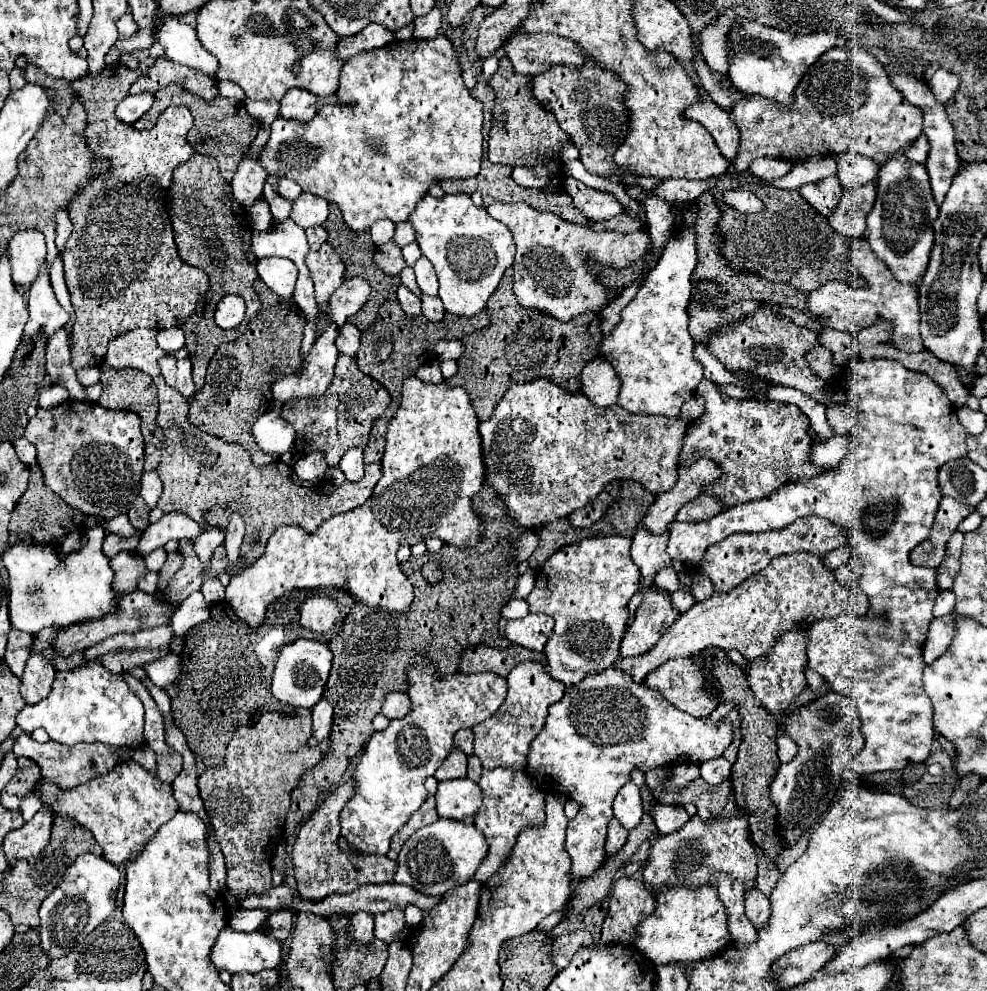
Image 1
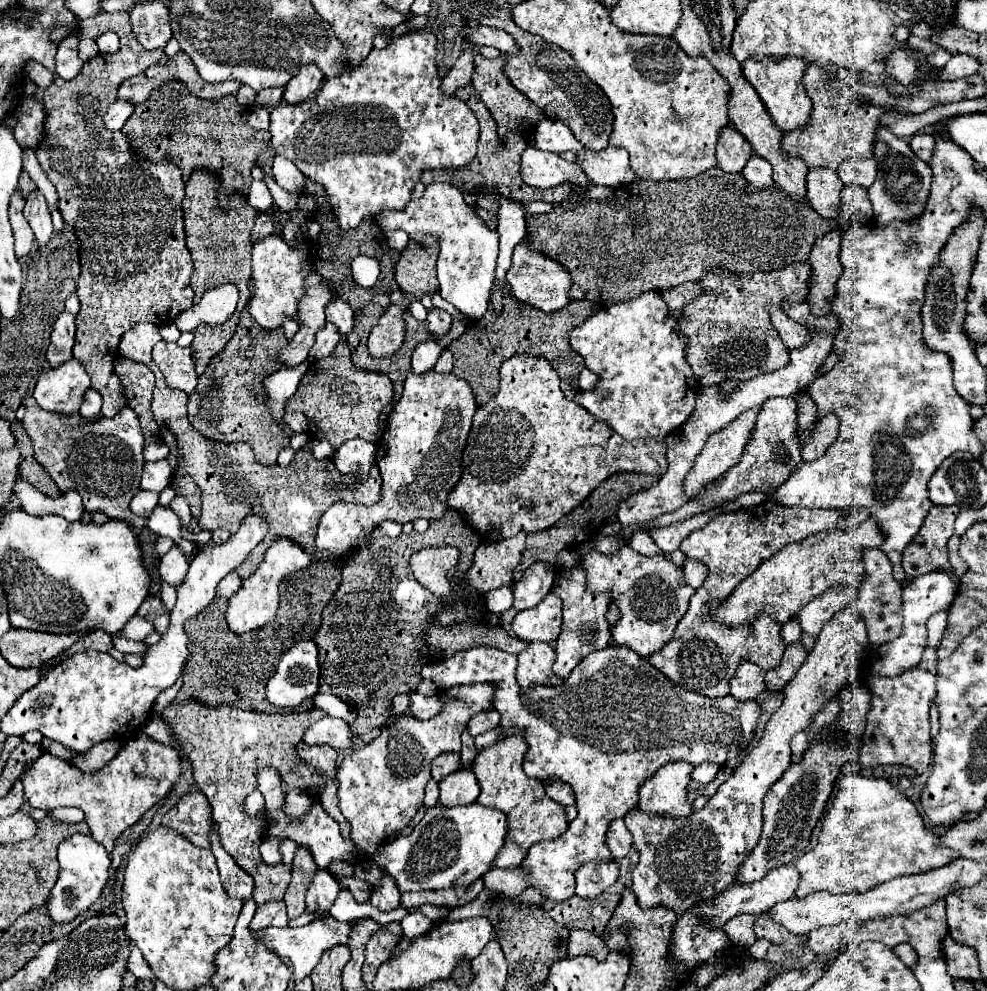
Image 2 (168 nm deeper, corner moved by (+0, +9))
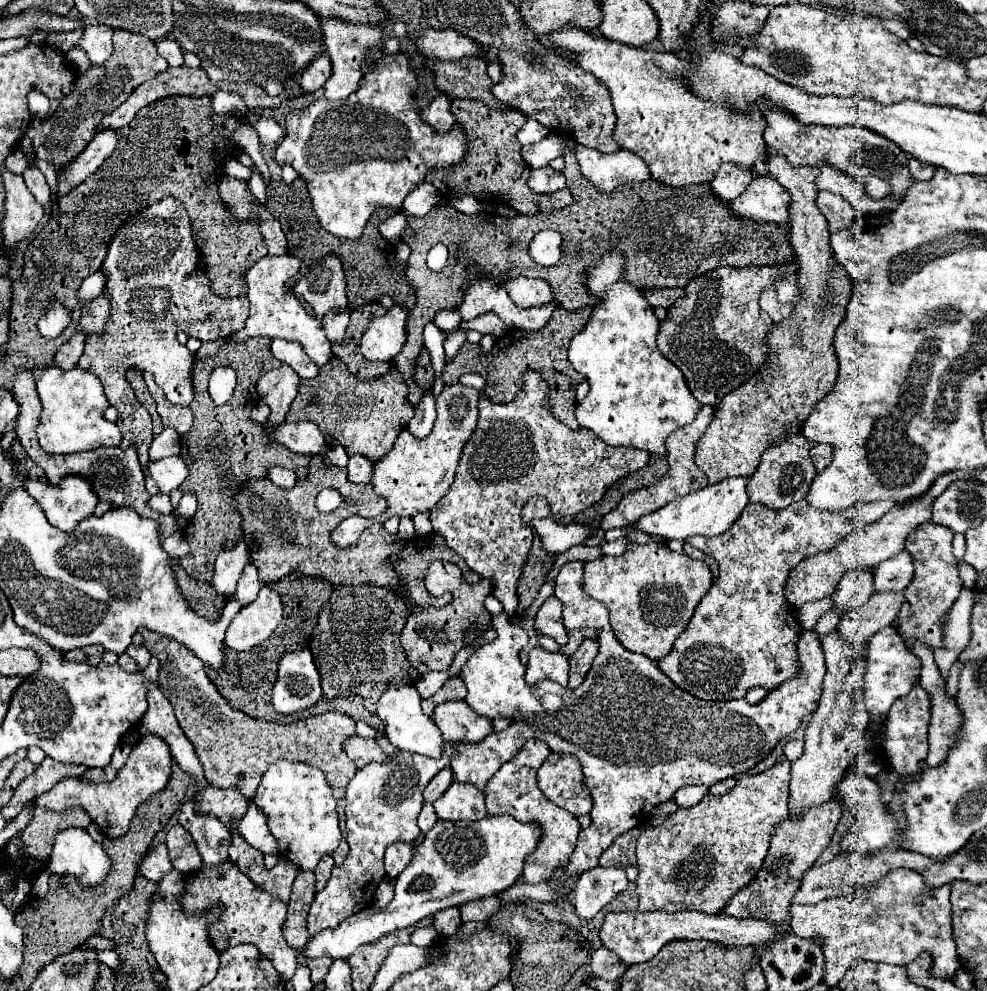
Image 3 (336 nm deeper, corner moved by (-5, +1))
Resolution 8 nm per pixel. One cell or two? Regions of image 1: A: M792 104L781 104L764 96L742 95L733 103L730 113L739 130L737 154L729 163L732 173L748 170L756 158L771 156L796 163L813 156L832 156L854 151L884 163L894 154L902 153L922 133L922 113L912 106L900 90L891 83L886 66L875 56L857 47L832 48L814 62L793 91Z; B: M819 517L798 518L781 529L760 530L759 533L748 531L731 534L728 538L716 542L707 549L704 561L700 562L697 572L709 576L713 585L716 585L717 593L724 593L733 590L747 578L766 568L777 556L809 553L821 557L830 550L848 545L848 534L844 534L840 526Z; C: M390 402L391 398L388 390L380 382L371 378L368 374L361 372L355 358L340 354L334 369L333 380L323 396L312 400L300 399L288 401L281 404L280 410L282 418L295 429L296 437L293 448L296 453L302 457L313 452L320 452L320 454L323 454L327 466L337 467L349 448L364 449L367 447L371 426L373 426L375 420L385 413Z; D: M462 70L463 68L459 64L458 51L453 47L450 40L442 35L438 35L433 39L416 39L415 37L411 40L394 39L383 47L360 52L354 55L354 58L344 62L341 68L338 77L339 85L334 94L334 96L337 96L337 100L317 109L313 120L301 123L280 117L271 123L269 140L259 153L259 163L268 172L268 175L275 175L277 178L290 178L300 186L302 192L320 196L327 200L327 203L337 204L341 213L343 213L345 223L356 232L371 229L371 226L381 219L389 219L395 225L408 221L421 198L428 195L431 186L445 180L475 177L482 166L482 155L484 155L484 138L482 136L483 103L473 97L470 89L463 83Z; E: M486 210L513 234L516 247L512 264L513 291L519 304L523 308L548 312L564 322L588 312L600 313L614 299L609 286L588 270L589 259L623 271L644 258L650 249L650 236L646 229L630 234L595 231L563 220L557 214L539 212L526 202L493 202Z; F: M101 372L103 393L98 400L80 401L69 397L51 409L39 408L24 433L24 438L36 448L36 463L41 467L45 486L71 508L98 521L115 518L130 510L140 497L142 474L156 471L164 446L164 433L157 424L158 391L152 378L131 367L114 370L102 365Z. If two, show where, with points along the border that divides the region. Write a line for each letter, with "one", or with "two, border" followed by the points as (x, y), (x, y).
A: one
B: one
C: one
D: one
E: one
F: two, border (95, 401), (109, 409), (133, 411), (138, 416), (143, 437), (144, 471)

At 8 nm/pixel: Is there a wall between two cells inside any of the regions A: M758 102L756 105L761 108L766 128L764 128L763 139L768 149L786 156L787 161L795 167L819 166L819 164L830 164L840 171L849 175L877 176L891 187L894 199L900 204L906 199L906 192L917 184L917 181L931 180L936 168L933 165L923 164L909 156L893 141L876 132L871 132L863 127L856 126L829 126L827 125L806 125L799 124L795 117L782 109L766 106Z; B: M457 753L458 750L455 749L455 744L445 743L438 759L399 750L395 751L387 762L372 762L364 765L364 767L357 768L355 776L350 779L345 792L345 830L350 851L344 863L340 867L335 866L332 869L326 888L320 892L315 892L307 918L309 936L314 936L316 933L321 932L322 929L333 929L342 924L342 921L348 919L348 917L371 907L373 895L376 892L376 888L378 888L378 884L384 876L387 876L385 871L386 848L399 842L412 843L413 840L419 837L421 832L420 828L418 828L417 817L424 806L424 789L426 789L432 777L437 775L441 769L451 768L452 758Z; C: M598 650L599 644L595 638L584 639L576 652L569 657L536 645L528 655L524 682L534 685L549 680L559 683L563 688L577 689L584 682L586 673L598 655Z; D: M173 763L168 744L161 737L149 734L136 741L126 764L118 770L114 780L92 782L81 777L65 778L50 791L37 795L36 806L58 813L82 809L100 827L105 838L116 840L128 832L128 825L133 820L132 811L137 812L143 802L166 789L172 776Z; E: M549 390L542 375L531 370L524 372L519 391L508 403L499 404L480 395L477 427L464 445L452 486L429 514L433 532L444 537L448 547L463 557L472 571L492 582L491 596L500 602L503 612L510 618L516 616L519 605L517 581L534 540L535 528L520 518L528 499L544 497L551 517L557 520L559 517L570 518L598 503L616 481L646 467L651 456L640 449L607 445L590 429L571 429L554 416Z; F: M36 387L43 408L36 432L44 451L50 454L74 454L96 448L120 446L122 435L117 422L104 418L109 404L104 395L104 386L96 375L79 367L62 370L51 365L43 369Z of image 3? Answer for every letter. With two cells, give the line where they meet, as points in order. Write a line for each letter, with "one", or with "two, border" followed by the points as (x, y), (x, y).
A: two, border (909, 156), (906, 161), (906, 168), (917, 180)
B: one
C: two, border (569, 657), (568, 672), (567, 687)
D: one
E: one
F: one

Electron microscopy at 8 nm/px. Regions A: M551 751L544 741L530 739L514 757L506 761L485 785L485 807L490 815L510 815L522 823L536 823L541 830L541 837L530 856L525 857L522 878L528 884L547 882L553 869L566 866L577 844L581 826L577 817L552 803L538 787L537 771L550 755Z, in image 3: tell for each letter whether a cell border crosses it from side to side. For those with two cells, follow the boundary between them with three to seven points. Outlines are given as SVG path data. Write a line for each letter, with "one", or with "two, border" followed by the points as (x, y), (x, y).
A: one

